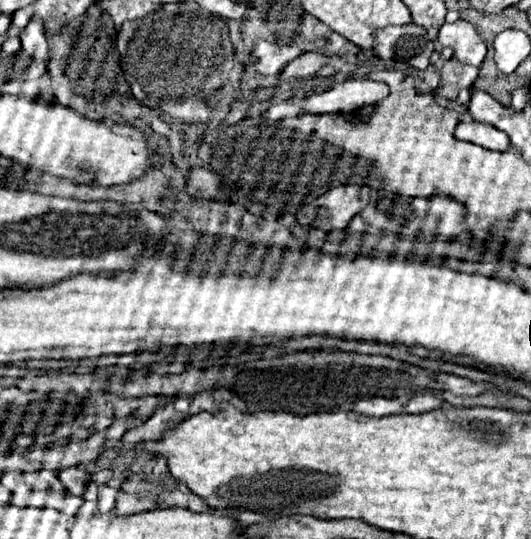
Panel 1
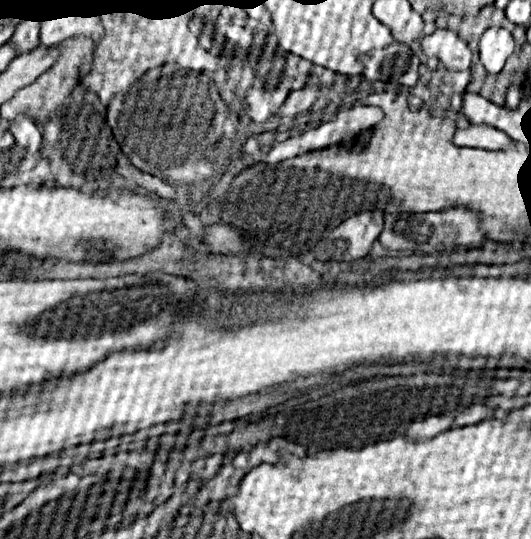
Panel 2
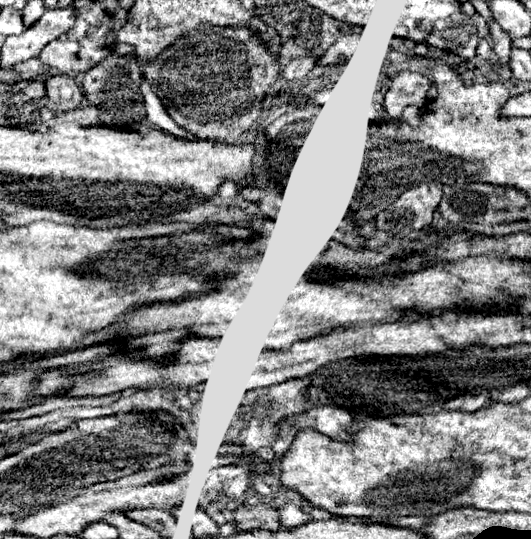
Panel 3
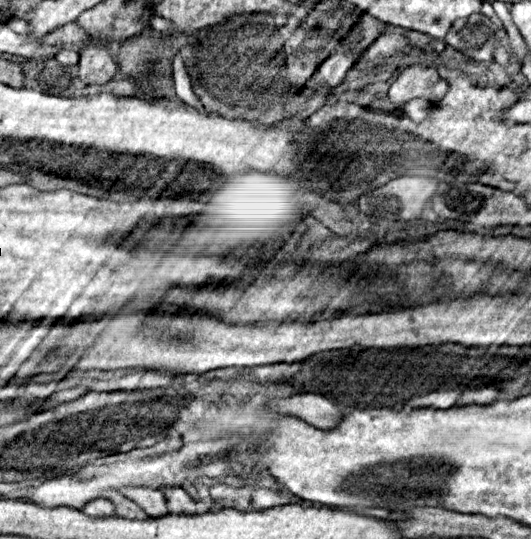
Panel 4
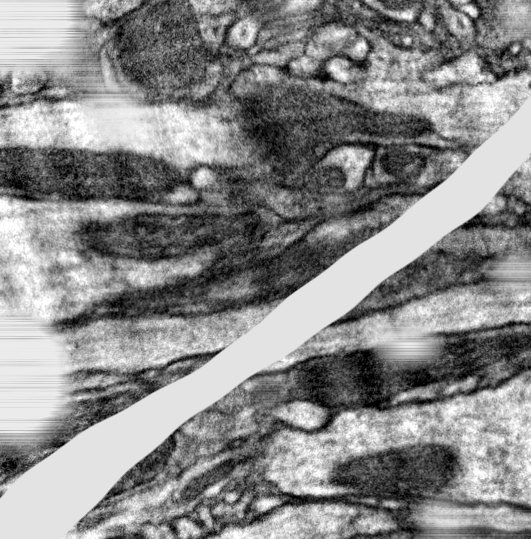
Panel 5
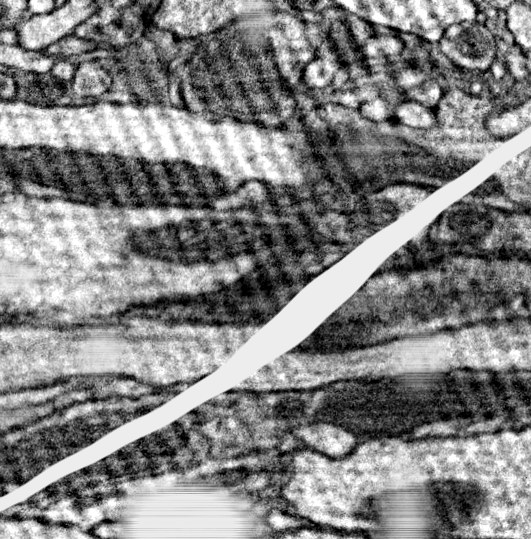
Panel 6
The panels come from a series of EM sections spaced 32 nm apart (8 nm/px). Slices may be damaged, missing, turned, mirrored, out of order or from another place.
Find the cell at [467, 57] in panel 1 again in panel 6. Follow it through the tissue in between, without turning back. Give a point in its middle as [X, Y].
[530, 33]

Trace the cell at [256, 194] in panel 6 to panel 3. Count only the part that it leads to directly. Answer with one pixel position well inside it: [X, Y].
[228, 190]

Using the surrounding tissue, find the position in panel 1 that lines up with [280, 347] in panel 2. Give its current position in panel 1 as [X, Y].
[243, 302]

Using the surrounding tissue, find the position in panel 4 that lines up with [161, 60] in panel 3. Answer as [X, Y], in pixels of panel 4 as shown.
[196, 39]

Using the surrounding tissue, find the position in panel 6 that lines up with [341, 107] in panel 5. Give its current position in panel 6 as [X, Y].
[406, 149]

